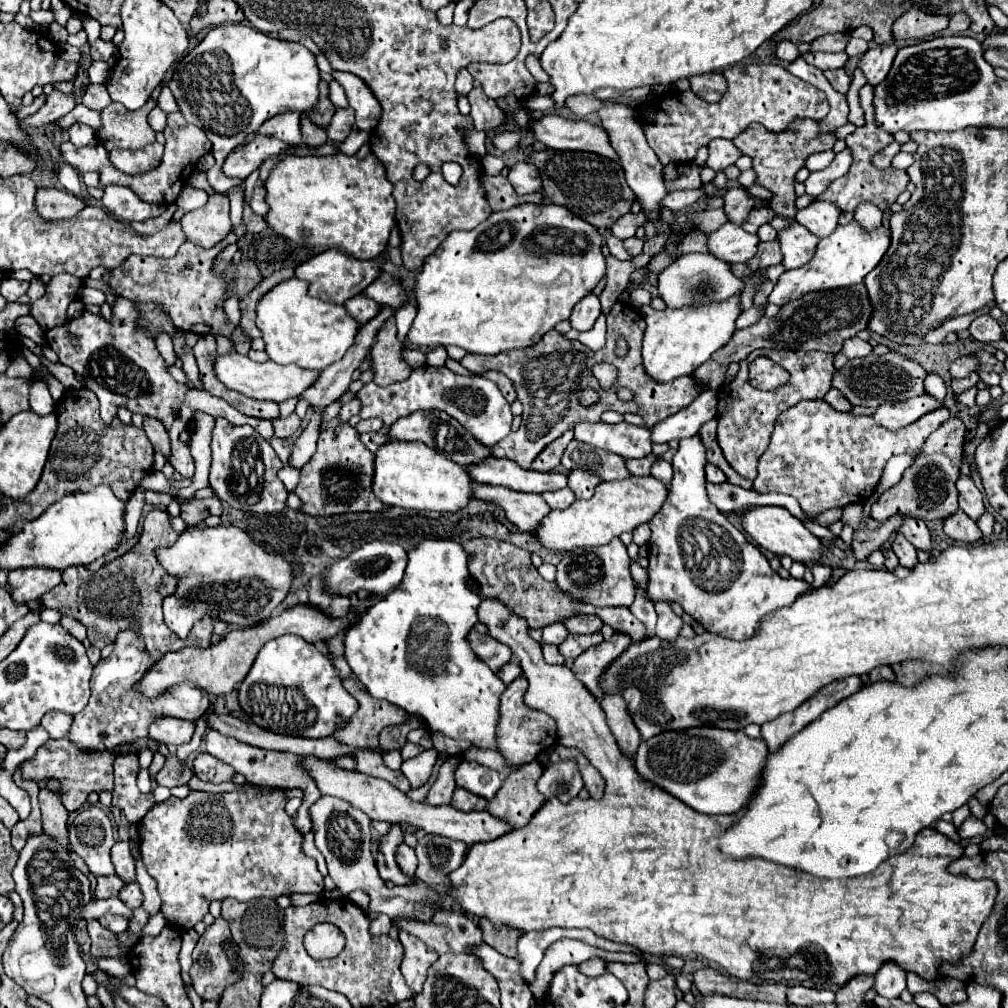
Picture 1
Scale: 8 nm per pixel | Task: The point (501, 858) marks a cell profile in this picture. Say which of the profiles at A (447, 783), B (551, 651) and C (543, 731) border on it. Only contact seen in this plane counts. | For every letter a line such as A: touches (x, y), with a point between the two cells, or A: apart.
A: apart
B: touches (546, 660)
C: touches (538, 709)

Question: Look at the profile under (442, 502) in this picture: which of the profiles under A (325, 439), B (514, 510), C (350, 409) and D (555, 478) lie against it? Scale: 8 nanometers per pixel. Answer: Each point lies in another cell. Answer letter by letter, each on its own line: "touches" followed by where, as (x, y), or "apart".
A: touches (372, 483)
B: touches (473, 489)
C: apart
D: touches (470, 474)

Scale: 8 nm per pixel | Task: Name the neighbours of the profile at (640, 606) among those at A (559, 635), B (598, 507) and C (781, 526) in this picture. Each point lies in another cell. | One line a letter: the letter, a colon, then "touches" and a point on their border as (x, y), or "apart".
A: apart
B: apart
C: apart

